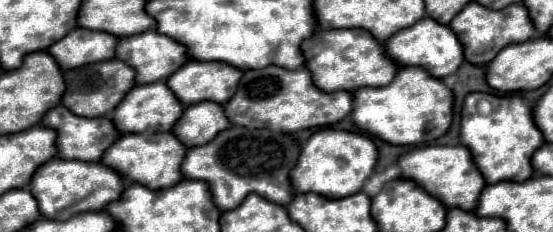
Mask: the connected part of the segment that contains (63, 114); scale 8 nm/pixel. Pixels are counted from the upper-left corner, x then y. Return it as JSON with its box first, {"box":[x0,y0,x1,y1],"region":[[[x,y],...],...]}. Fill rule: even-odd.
{"box":[42,106,120,162],"region":[[[56,106],[48,110],[48,114],[42,118],[42,126],[52,128],[56,132],[56,150],[60,158],[68,160],[84,160],[84,162],[98,162],[104,154],[104,150],[114,144],[114,140],[120,136],[120,132],[114,128],[112,120],[102,116],[102,118],[80,118],[74,116],[68,108]]]}

